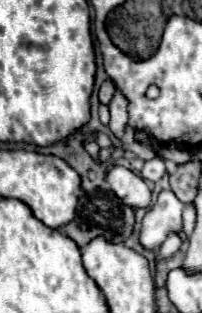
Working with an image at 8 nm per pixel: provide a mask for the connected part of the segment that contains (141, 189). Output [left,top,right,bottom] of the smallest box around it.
[108,167,152,209]

